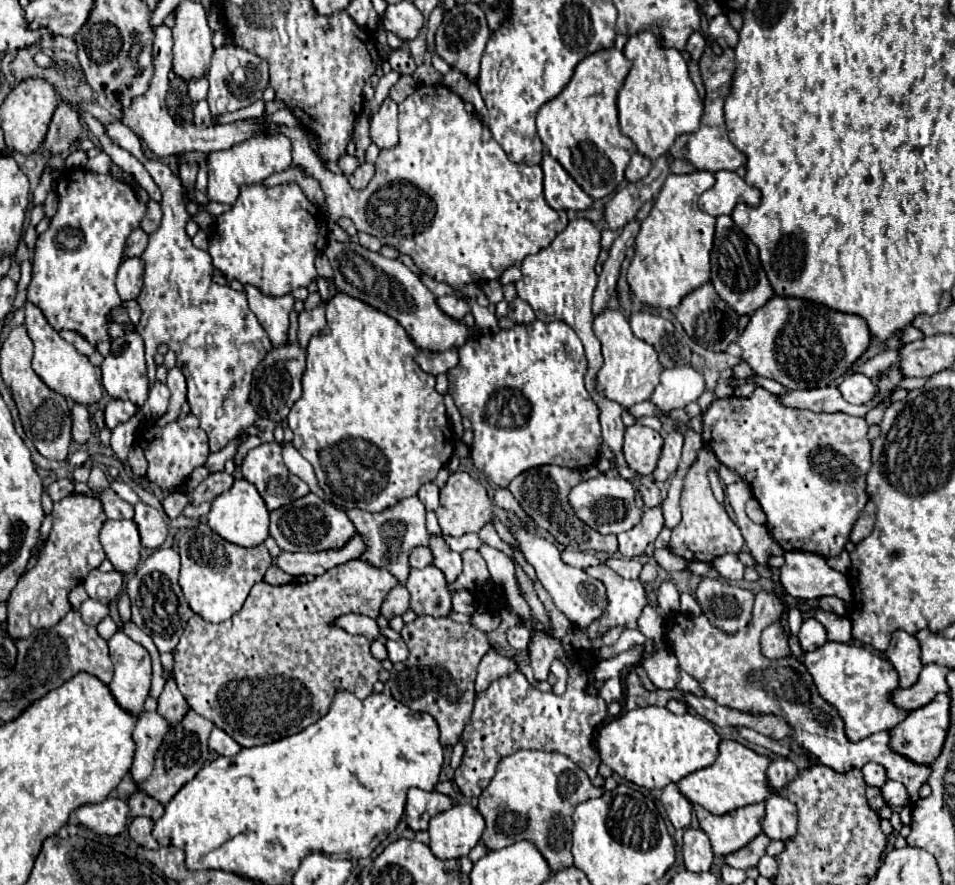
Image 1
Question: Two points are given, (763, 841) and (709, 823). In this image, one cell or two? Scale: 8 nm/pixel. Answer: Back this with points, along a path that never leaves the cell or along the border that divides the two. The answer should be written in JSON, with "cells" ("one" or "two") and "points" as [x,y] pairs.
{"cells":"two","points":[[724,859],[728,855],[735,854],[736,851],[741,850],[759,834],[763,833]]}

